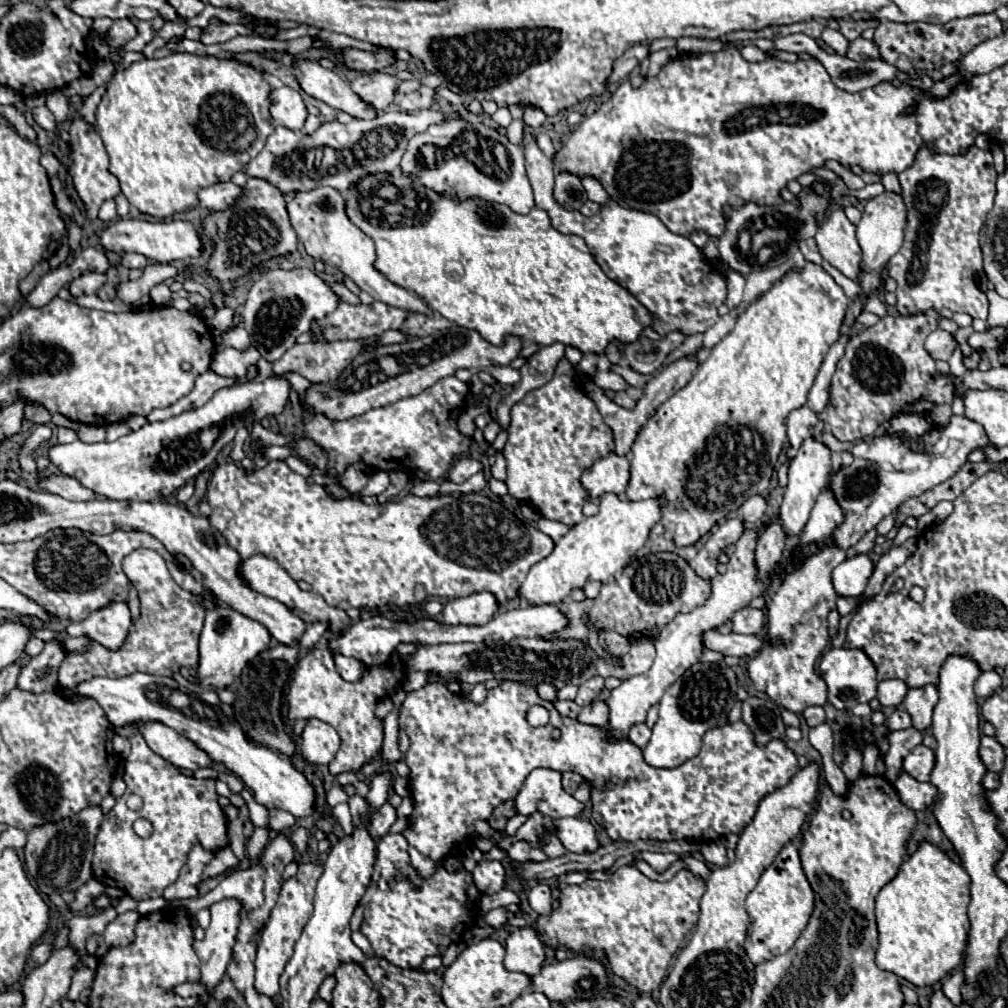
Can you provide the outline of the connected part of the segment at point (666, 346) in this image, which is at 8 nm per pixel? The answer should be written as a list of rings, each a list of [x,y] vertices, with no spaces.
[[[673,330],[673,332],[669,332],[665,336],[665,340],[659,340],[659,342],[653,342],[653,340],[647,340],[647,338],[639,338],[637,342],[627,344],[623,354],[625,354],[627,362],[631,364],[631,368],[635,372],[651,374],[651,372],[655,372],[657,368],[663,366],[667,354],[671,350],[675,350],[677,346],[681,346],[683,340],[685,340],[685,334],[679,332],[679,330]]]

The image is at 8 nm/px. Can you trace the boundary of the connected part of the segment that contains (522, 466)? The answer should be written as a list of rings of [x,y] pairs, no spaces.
[[[563,358],[557,364],[555,376],[545,386],[529,392],[521,402],[517,402],[511,408],[511,426],[509,426],[509,438],[503,448],[503,456],[507,460],[507,488],[509,494],[519,502],[533,504],[539,514],[547,520],[563,522],[565,526],[579,524],[585,516],[581,512],[583,504],[587,502],[585,490],[581,488],[581,474],[585,468],[589,468],[593,462],[597,462],[603,454],[611,454],[615,448],[613,432],[605,424],[603,416],[599,414],[593,400],[589,400],[575,382],[575,368]]]

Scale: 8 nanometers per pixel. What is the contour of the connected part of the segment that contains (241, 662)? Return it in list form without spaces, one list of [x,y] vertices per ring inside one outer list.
[[[221,606],[207,610],[205,626],[199,636],[199,666],[193,670],[193,682],[197,682],[199,686],[227,688],[235,682],[235,678],[239,678],[247,662],[251,662],[259,652],[267,648],[269,640],[271,634],[263,624],[241,616],[233,608]]]

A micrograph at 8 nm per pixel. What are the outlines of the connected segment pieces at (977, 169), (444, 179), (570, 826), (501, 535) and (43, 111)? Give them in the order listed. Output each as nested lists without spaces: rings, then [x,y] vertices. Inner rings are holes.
[[[973,146],[965,156],[933,156],[927,148],[921,148],[915,164],[899,174],[899,182],[907,208],[905,240],[901,250],[887,264],[887,274],[897,282],[897,312],[901,316],[913,316],[941,304],[951,312],[965,312],[971,318],[985,320],[989,300],[987,294],[977,286],[977,276],[983,270],[979,230],[985,224],[995,198],[997,172],[993,168],[993,154]]]
[[[449,118],[441,124],[433,124],[429,126],[429,130],[425,134],[417,134],[409,140],[409,146],[407,146],[407,152],[403,154],[401,158],[401,172],[409,178],[413,178],[415,184],[419,186],[425,186],[433,192],[437,192],[439,196],[445,196],[445,198],[453,198],[457,204],[459,202],[465,202],[465,200],[471,200],[471,198],[481,198],[485,202],[499,202],[499,204],[505,204],[509,206],[513,212],[517,214],[529,214],[531,208],[535,208],[535,202],[533,202],[533,190],[531,190],[531,184],[529,184],[529,178],[525,174],[525,160],[523,160],[523,150],[519,146],[513,146],[507,136],[501,136],[493,126],[485,126],[485,124],[475,124],[475,122],[469,122],[465,118]],[[461,130],[475,130],[479,132],[481,136],[485,138],[499,138],[499,142],[507,148],[507,156],[509,156],[509,164],[511,164],[511,172],[507,176],[507,180],[497,180],[497,178],[491,178],[483,172],[479,172],[475,168],[473,162],[469,162],[465,156],[455,156],[451,146],[453,146],[453,140],[457,138],[457,134]]]
[[[561,818],[553,822],[553,834],[563,842],[569,852],[597,852],[599,842],[591,822],[581,818]]]
[[[271,460],[265,468],[261,468],[255,474],[245,474],[241,468],[237,468],[235,464],[219,464],[213,472],[211,484],[207,488],[209,504],[211,504],[211,524],[225,536],[227,544],[231,548],[235,548],[241,558],[249,558],[255,552],[257,554],[265,554],[265,556],[273,556],[285,570],[287,574],[299,582],[305,580],[313,586],[313,592],[321,594],[325,598],[325,602],[329,606],[347,610],[347,608],[381,608],[385,604],[395,604],[399,608],[407,607],[414,604],[420,604],[429,596],[441,596],[441,598],[463,598],[463,596],[471,596],[477,592],[491,592],[499,604],[507,604],[507,600],[513,600],[517,596],[517,590],[521,586],[521,582],[525,580],[529,568],[533,564],[537,564],[539,560],[543,560],[545,556],[551,554],[553,550],[553,540],[543,534],[541,530],[537,530],[535,526],[531,526],[529,522],[519,520],[513,512],[509,512],[501,502],[495,502],[483,494],[461,494],[461,496],[435,496],[435,498],[401,498],[401,500],[389,500],[385,504],[375,504],[375,506],[367,506],[363,504],[359,498],[355,500],[333,500],[325,494],[325,488],[319,484],[311,484],[307,482],[307,478],[303,478],[301,474],[293,472],[285,462],[281,460]]]
[[[39,106],[33,110],[33,120],[43,128],[43,130],[55,130],[55,116],[49,112],[47,106]]]

